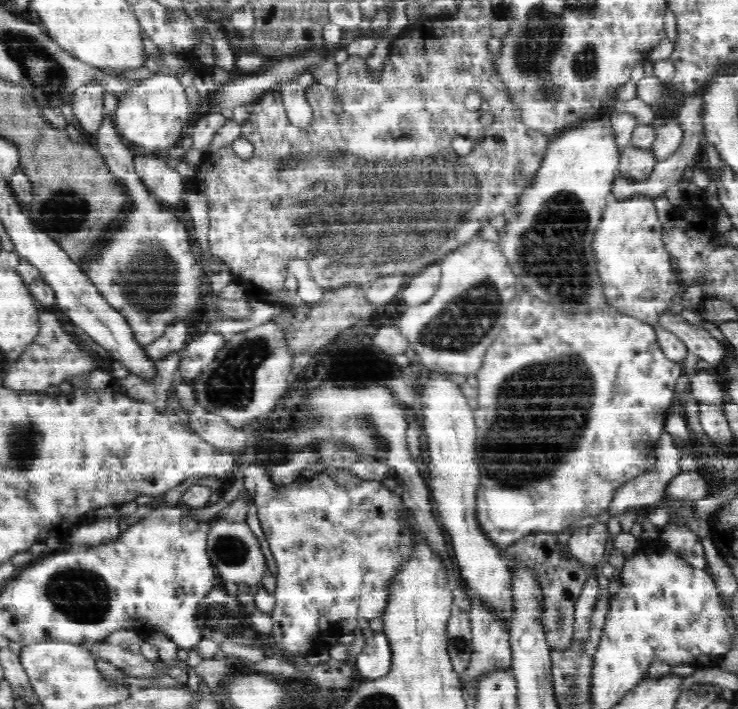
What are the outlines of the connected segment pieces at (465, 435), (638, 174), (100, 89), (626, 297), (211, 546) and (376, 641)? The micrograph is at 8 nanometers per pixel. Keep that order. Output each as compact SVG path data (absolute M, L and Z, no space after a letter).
M432 372L432 378L425 380L422 384L424 392L422 392L422 412L419 417L424 418L424 432L426 432L426 442L428 442L428 454L430 455L430 480L428 487L430 488L431 498L438 511L438 523L442 526L444 532L450 538L452 550L454 550L454 560L458 564L460 570L460 581L463 583L468 595L472 598L474 595L480 595L482 601L486 601L498 611L498 615L508 623L509 630L509 614L511 613L511 595L510 593L510 570L507 561L492 544L492 541L486 538L481 532L476 522L475 503L477 502L477 488L480 485L479 464L477 462L476 440L477 430L475 425L474 410L470 410L466 398L460 394L458 386L450 380L446 380L444 376L440 376L440 372Z
M632 145L624 148L624 152L621 152L620 155L618 167L621 171L621 176L624 178L634 178L634 180L648 178L658 161L652 150Z
M90 81L82 86L77 87L77 90L73 92L72 109L75 120L77 120L78 129L82 132L82 135L89 133L95 133L102 124L104 110L107 108L105 102L109 99L104 85L100 81Z
M636 196L606 206L593 235L591 252L601 284L601 296L607 304L657 328L657 315L668 310L670 300L682 288L678 271L674 272L674 266L670 264L663 224L658 219L653 199Z
M211 520L207 538L207 555L212 560L219 580L230 581L246 586L257 586L262 583L267 565L264 553L256 535L252 533L246 521L227 522L226 520Z
M383 631L367 640L357 656L354 667L363 680L381 679L391 669L392 651L390 639Z

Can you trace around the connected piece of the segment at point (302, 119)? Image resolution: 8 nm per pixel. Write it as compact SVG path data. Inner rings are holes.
M296 80L285 82L280 87L285 113L289 121L298 128L307 127L312 122L314 110L307 99L307 89Z

